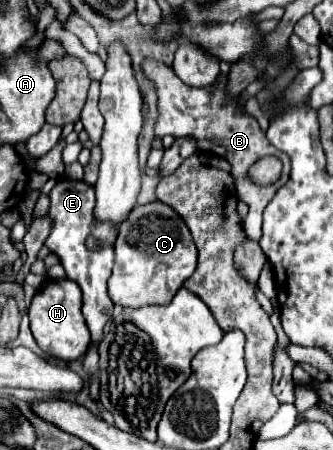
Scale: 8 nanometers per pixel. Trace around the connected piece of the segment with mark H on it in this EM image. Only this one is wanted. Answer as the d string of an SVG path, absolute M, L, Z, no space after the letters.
M49 278L31 300L29 320L35 342L43 352L53 356L55 360L61 362L79 360L83 358L83 352L87 352L91 336L85 318L81 314L81 290L77 282L71 282L67 278L57 278L57 280Z

